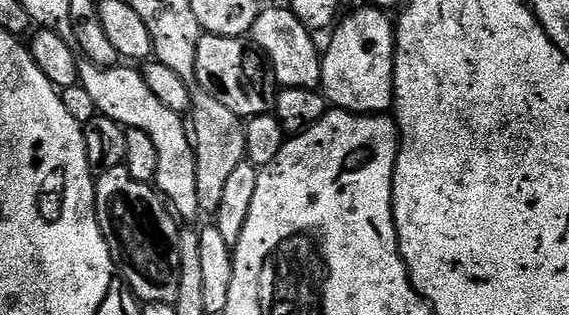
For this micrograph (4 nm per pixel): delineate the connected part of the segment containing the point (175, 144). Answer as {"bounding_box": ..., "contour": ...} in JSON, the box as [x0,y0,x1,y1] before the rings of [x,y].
{"bounding_box":[77,61,202,220],"contour":[[[81,61],[77,64],[77,78],[81,87],[87,89],[100,114],[126,129],[142,131],[147,133],[147,137],[151,137],[155,153],[158,154],[155,187],[162,200],[182,220],[200,216],[202,209],[195,182],[195,155],[186,120],[167,109],[167,105],[163,105],[163,101],[159,101],[159,97],[151,93],[151,85],[147,85],[144,74],[136,66],[97,67],[94,63]]]}

